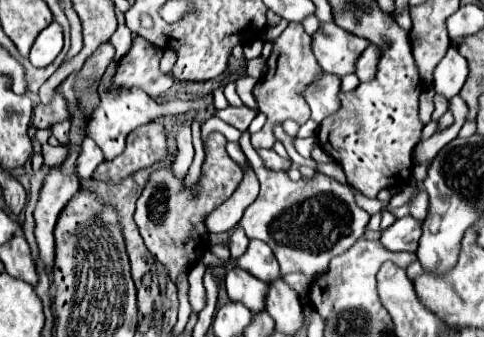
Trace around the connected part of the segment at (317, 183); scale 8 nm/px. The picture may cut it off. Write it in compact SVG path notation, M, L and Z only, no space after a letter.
M249 131L241 133L239 145L261 183L259 197L247 207L239 227L249 239L265 241L271 247L281 265L281 275L303 273L313 283L317 275L327 271L329 261L335 255L345 253L365 233L369 213L355 205L353 189L349 185L341 185L323 173L315 173L313 179L291 181L283 171L267 171L249 143Z

